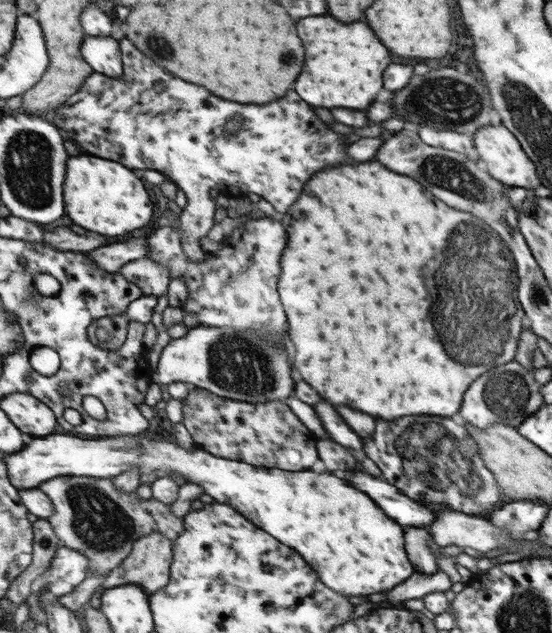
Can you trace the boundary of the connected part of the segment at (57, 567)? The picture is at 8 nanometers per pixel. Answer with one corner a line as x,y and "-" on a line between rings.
60,547
50,567
44,588
56,598
69,595
88,577
91,565
89,556
72,547

